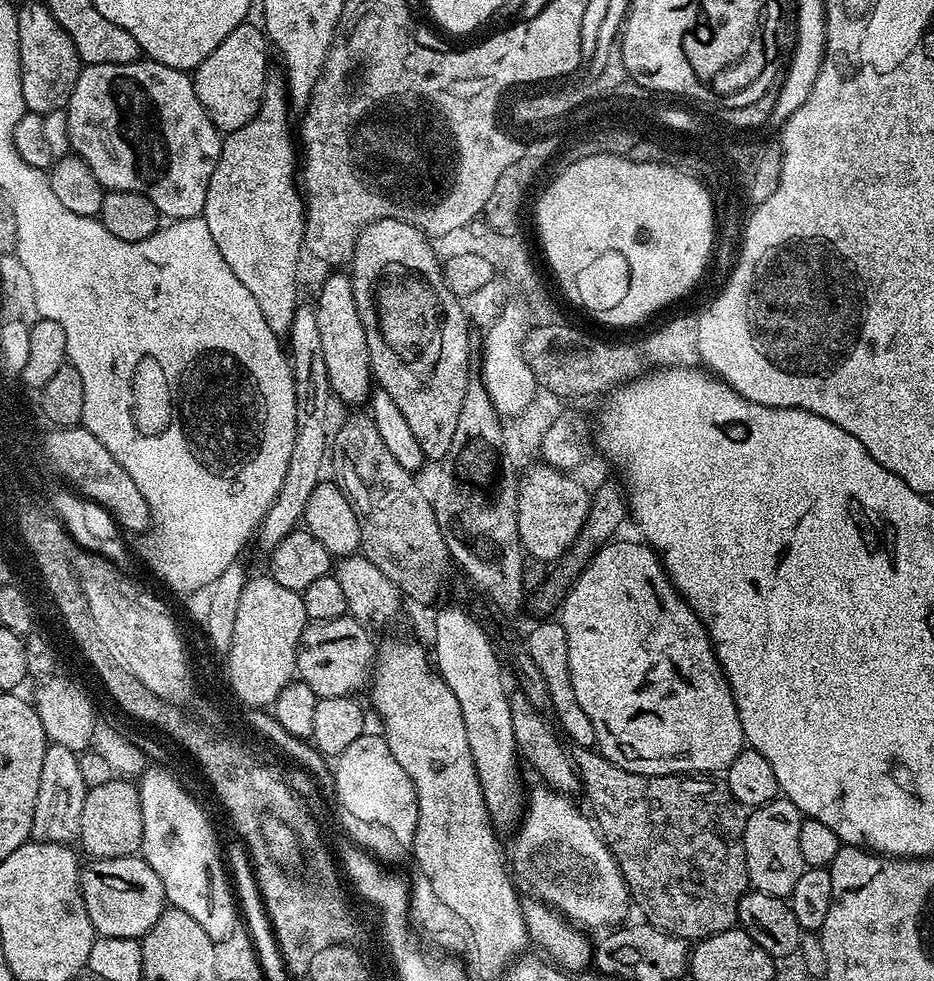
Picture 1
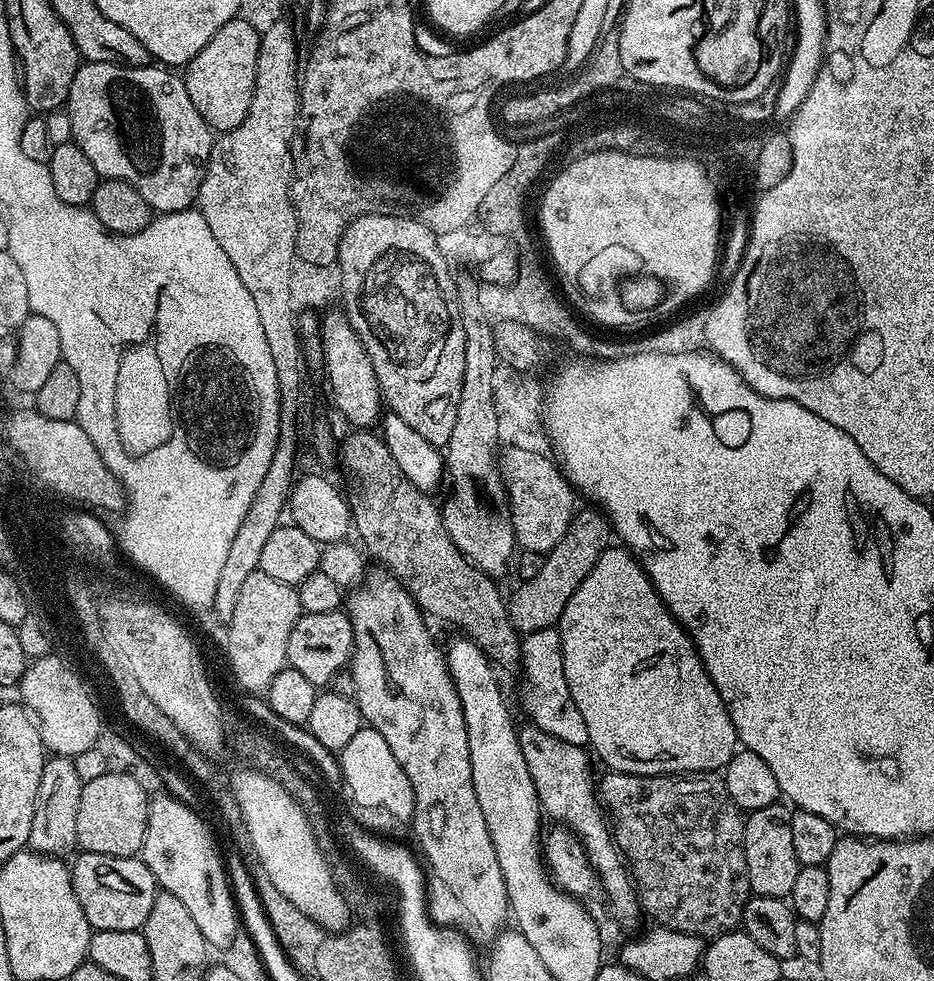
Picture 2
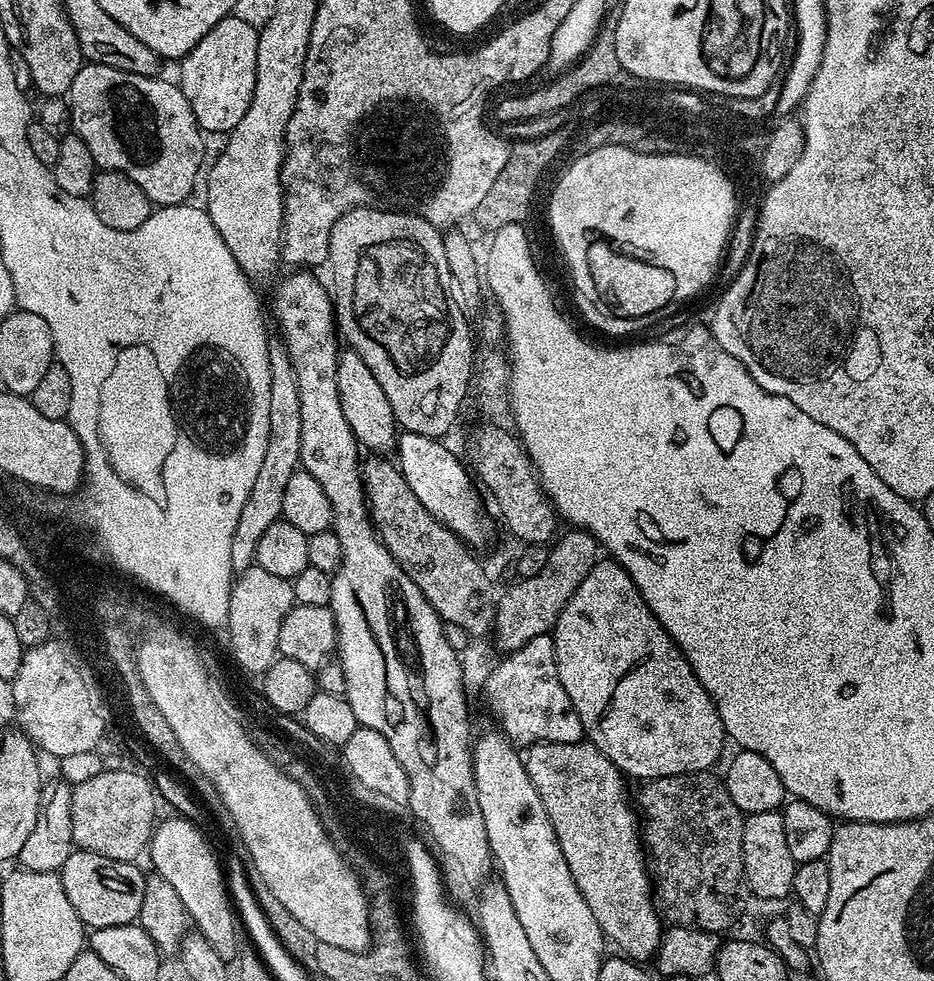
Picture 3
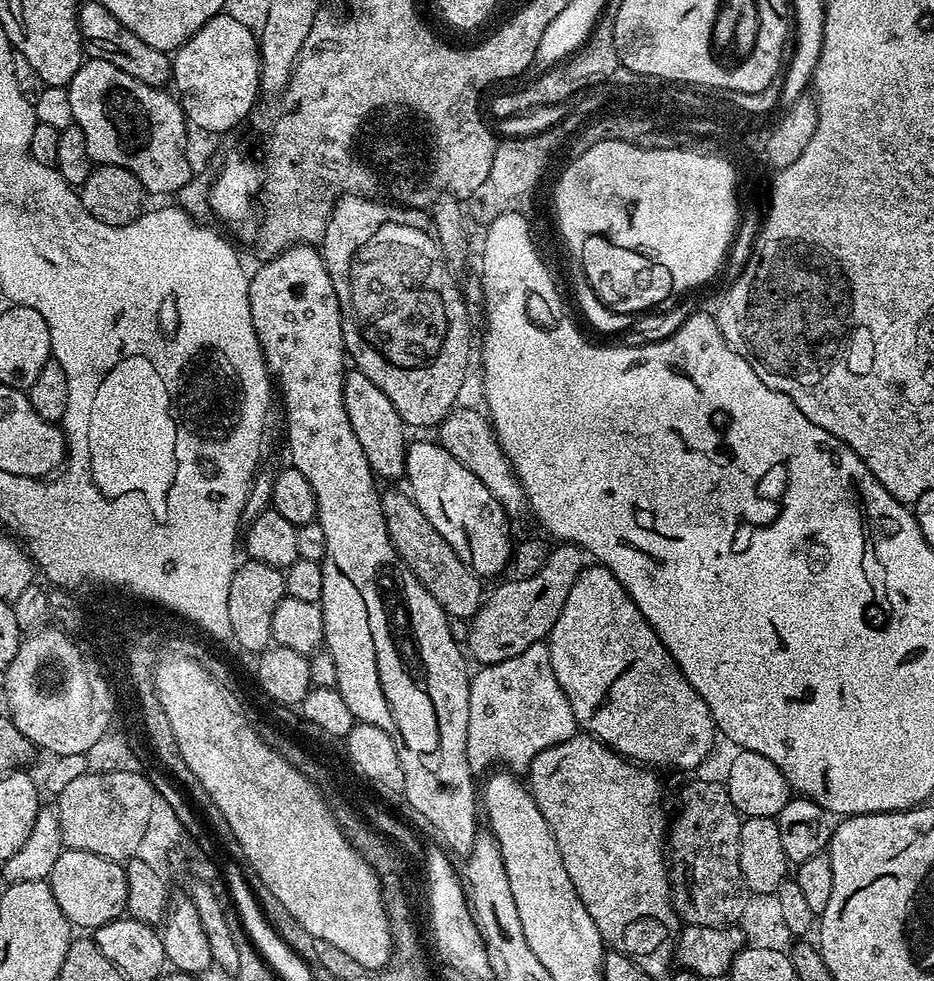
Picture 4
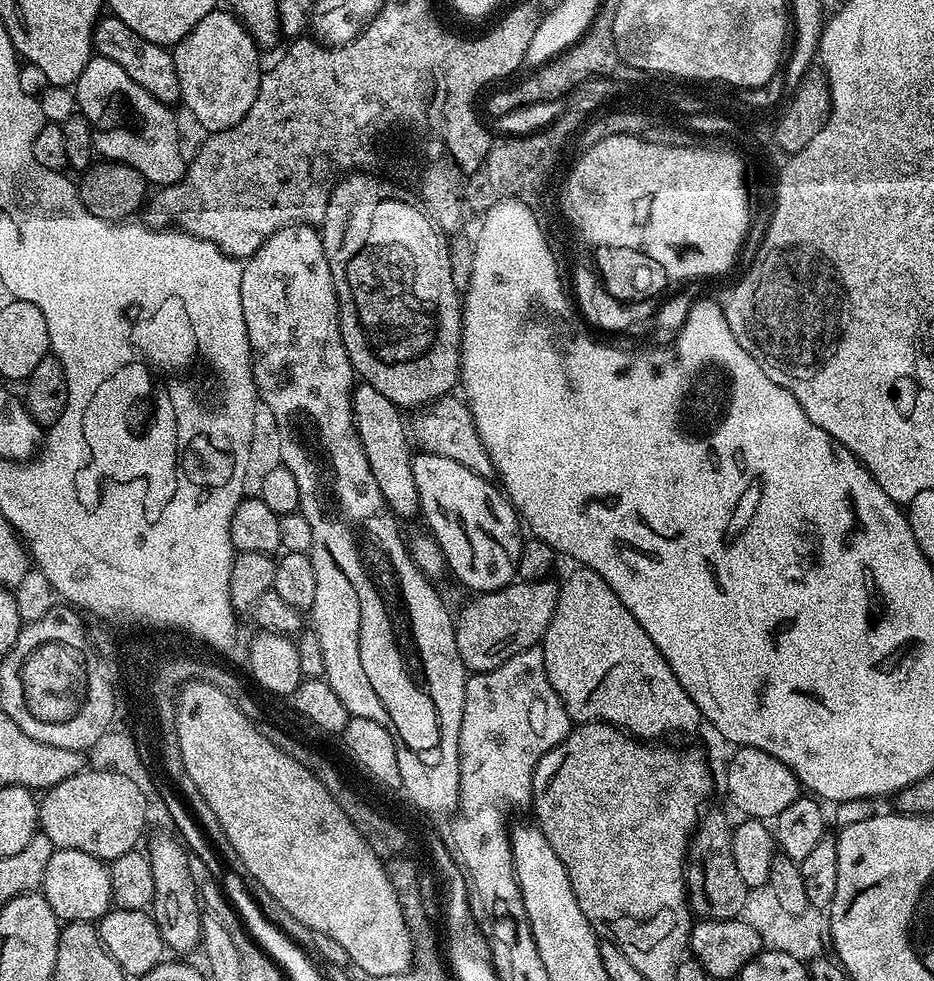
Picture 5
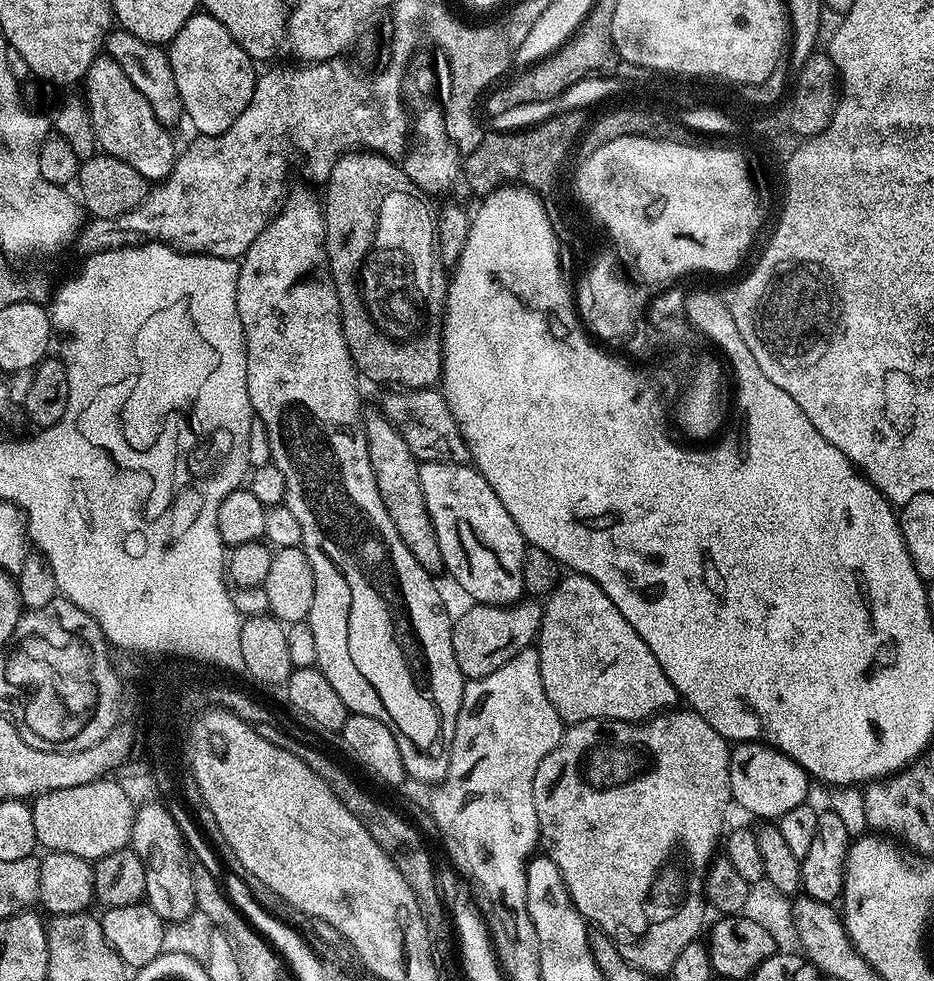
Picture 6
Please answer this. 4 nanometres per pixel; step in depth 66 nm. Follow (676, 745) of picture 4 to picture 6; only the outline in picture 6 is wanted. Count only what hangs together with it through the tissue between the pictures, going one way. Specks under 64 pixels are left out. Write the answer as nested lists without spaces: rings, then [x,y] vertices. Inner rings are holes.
[[[577,572],[561,575],[556,591],[543,601],[544,617],[540,623],[538,651],[542,666],[542,686],[546,686],[546,698],[560,719],[571,726],[583,720],[631,720],[639,722],[650,716],[675,709],[678,697],[675,686],[666,678],[666,670],[658,666],[658,658],[642,642],[638,630],[622,618],[618,606],[610,602],[606,590]]]

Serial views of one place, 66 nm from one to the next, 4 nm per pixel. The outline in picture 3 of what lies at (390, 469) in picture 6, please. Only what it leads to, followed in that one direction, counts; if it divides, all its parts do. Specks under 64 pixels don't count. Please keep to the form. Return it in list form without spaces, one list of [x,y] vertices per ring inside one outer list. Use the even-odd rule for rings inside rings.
[[[341,351],[337,362],[338,402],[342,402],[342,414],[346,414],[346,422],[350,422],[350,430],[357,444],[361,449],[371,450],[376,454],[391,453],[398,439],[398,425],[394,418],[394,410],[390,410],[390,401],[386,399],[382,386],[378,386],[374,374],[370,374],[366,362],[362,362],[362,358],[358,358],[356,352]]]

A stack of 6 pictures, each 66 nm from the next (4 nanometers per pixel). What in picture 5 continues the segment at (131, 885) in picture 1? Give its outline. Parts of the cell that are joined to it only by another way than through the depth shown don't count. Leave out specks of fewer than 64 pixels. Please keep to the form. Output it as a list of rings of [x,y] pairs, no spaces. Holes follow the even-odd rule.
[[[53,850],[50,862],[46,862],[46,874],[39,891],[43,892],[46,902],[50,902],[50,910],[54,910],[62,922],[98,922],[113,907],[109,865],[82,850]]]

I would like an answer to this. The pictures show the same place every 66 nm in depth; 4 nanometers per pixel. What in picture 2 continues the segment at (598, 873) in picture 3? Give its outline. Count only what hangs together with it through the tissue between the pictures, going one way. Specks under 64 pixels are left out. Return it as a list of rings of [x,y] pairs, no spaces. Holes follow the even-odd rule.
[[[531,722],[525,724],[525,728],[523,725],[519,729],[522,758],[526,758],[526,770],[530,770],[530,778],[534,782],[541,809],[547,815],[549,812],[556,819],[553,821],[567,828],[584,847],[588,861],[596,871],[599,887],[608,895],[608,904],[612,907],[613,914],[624,924],[634,923],[636,915],[639,917],[642,909],[636,899],[632,877],[612,838],[612,829],[600,803],[598,784],[594,776],[592,780],[593,757],[584,748],[562,742],[562,738],[546,734],[546,730],[537,728]]]

